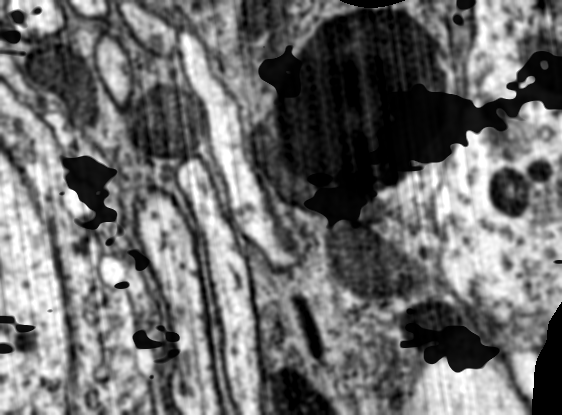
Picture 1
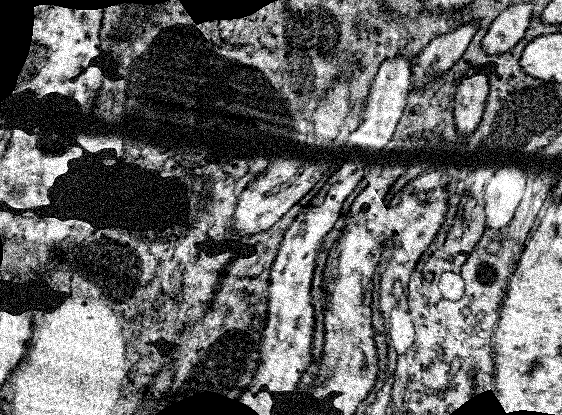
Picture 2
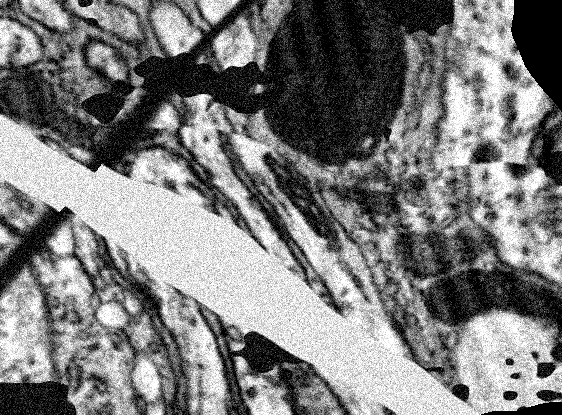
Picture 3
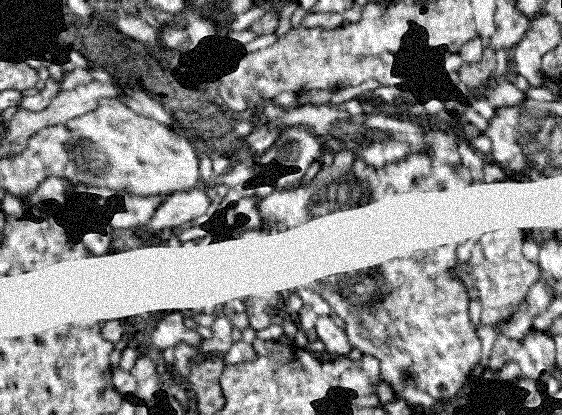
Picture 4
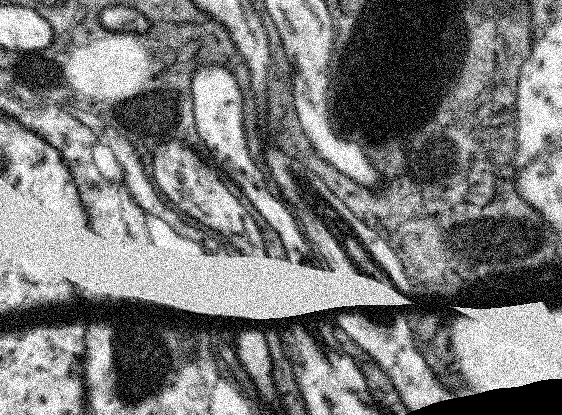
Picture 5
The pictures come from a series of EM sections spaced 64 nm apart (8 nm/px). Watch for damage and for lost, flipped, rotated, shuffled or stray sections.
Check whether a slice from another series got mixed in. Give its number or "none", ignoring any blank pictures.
4

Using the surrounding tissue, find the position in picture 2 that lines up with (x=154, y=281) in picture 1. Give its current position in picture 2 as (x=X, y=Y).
(x=390, y=249)

